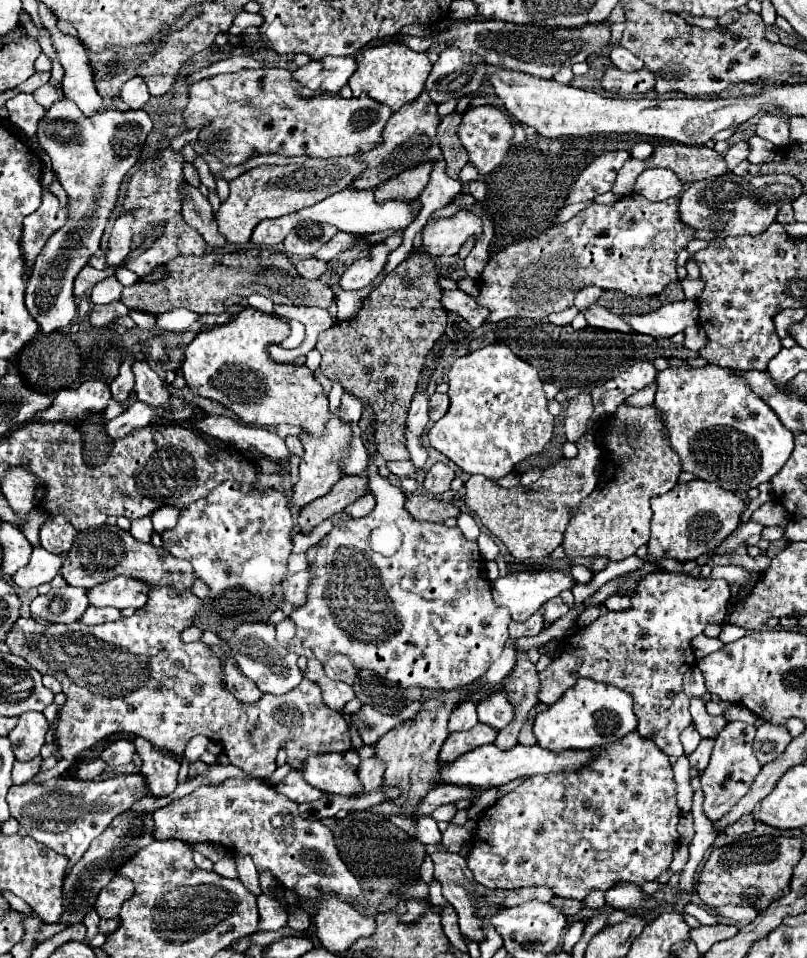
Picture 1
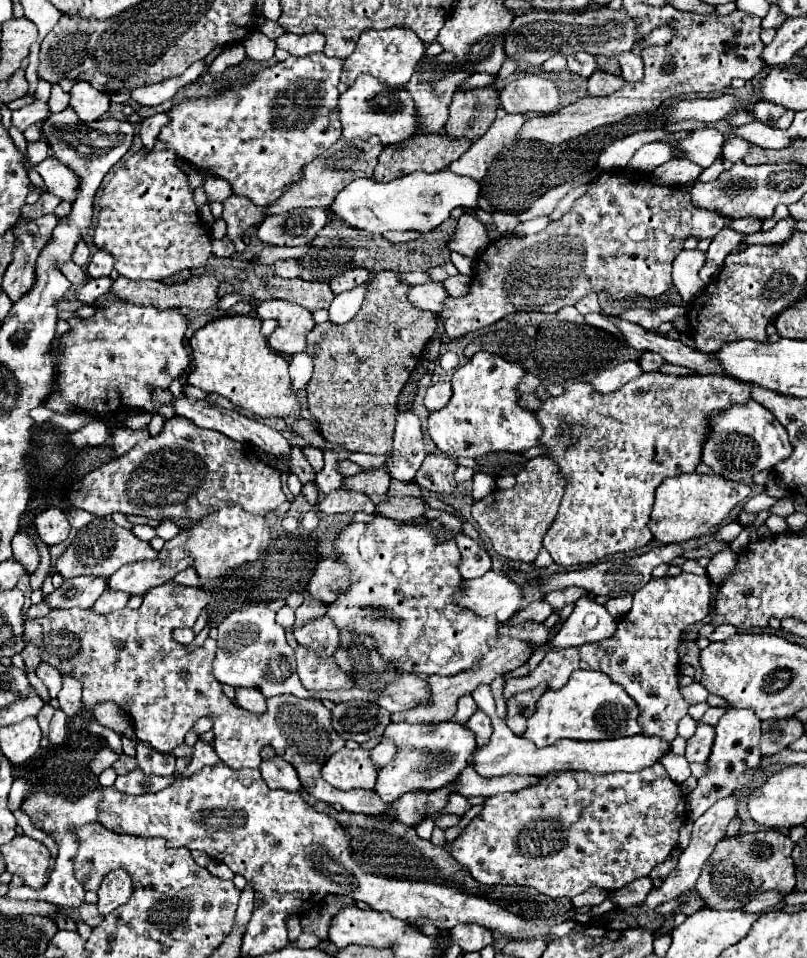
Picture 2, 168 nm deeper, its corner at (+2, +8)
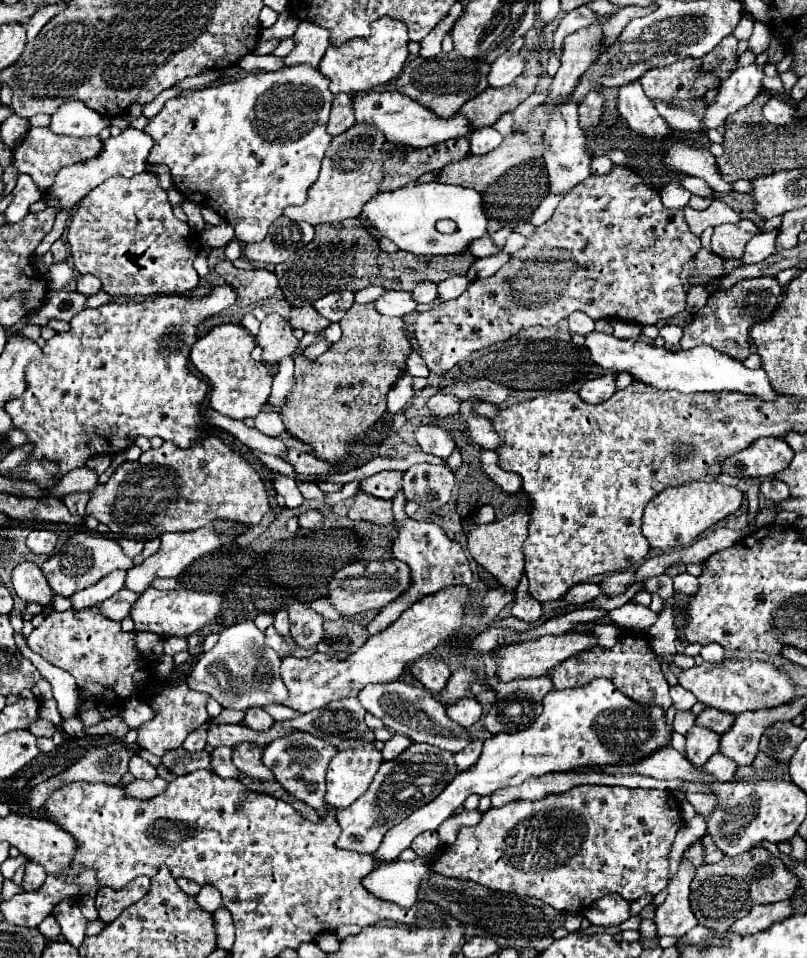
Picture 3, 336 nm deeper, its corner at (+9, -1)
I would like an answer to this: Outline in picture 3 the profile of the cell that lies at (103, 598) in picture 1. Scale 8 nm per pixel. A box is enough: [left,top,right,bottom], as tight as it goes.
[126,521,240,593]

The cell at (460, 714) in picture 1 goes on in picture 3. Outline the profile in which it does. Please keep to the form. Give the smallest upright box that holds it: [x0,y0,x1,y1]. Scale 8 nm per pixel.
[446,697,482,727]

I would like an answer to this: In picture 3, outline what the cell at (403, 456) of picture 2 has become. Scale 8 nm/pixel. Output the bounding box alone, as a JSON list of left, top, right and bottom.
[366,493,472,635]

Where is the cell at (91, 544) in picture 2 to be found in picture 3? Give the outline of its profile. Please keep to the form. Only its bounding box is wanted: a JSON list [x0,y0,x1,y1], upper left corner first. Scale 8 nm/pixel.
[42,533,134,597]

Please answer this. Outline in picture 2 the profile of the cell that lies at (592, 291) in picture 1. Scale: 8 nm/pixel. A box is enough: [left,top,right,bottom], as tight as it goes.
[575,292,601,316]

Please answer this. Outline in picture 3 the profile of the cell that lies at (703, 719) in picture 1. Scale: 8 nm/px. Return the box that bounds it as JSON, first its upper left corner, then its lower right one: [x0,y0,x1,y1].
[696,707,736,733]

